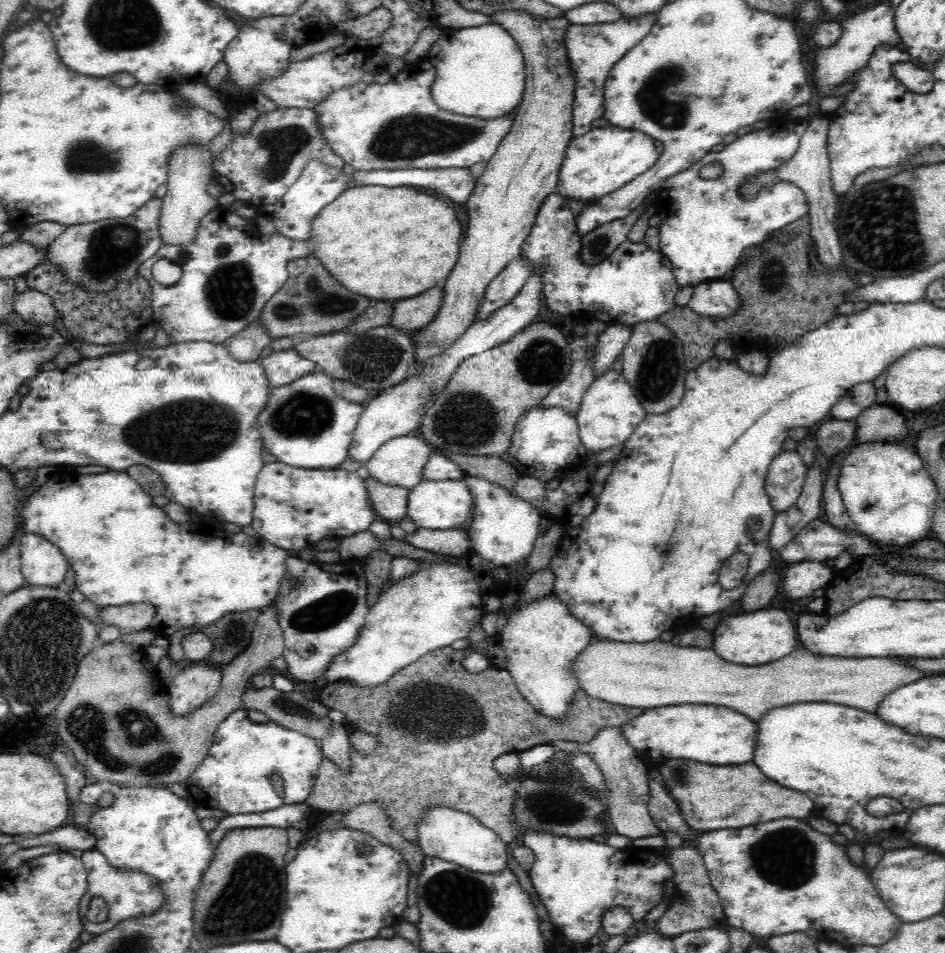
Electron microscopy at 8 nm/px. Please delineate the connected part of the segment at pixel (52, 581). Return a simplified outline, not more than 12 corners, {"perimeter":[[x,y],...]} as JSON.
{"perimeter":[[36,534],[20,540],[26,586],[58,588],[68,562]]}

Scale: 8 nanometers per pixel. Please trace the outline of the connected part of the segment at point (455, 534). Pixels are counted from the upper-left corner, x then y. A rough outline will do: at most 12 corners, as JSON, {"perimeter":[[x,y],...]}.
{"perimeter":[[426,530],[404,538],[406,544],[444,556],[464,556],[468,532]]}

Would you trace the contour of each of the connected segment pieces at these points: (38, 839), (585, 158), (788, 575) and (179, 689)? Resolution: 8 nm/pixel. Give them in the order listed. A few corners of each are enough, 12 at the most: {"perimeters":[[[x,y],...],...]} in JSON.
{"perimeters":[[[64,826],[46,836],[26,834],[22,848],[58,844],[92,850],[96,838],[78,826]],[[596,124],[568,144],[556,194],[598,202],[658,162],[656,138]],[[824,562],[788,566],[786,594],[800,600],[826,588],[834,570]],[[194,662],[174,674],[168,704],[186,716],[222,686],[222,666]]]}

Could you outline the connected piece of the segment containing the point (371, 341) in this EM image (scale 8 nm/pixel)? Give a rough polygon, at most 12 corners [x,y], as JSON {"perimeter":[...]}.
{"perimeter":[[390,328],[316,336],[296,350],[372,394],[416,364],[410,334]]}

